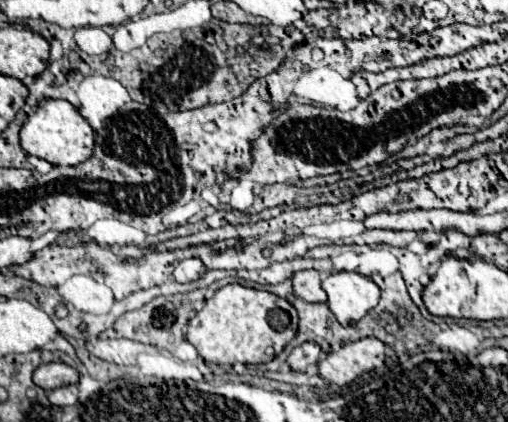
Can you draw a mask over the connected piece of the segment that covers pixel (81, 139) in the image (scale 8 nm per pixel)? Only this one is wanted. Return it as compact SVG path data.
M46 99L20 129L20 145L28 155L46 159L52 165L78 165L92 155L94 147L94 129L78 113L74 105L62 99Z

